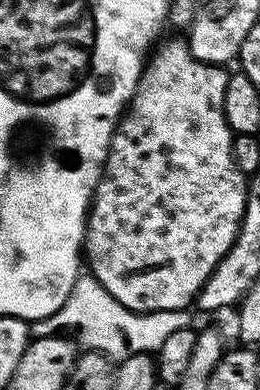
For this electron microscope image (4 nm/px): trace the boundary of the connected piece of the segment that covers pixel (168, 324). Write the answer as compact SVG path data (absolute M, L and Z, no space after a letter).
M82 274L72 286L64 306L60 306L60 310L56 310L56 314L52 314L46 320L33 321L32 332L35 337L75 332L75 334L70 334L76 337L77 343L83 349L91 352L103 352L105 356L111 358L125 358L131 353L157 353L159 346L175 330L191 327L190 314L186 310L180 312L133 312L120 302L116 302L116 298L112 298L112 294L108 294L108 290L104 290L104 286L100 286L100 282L95 276Z

